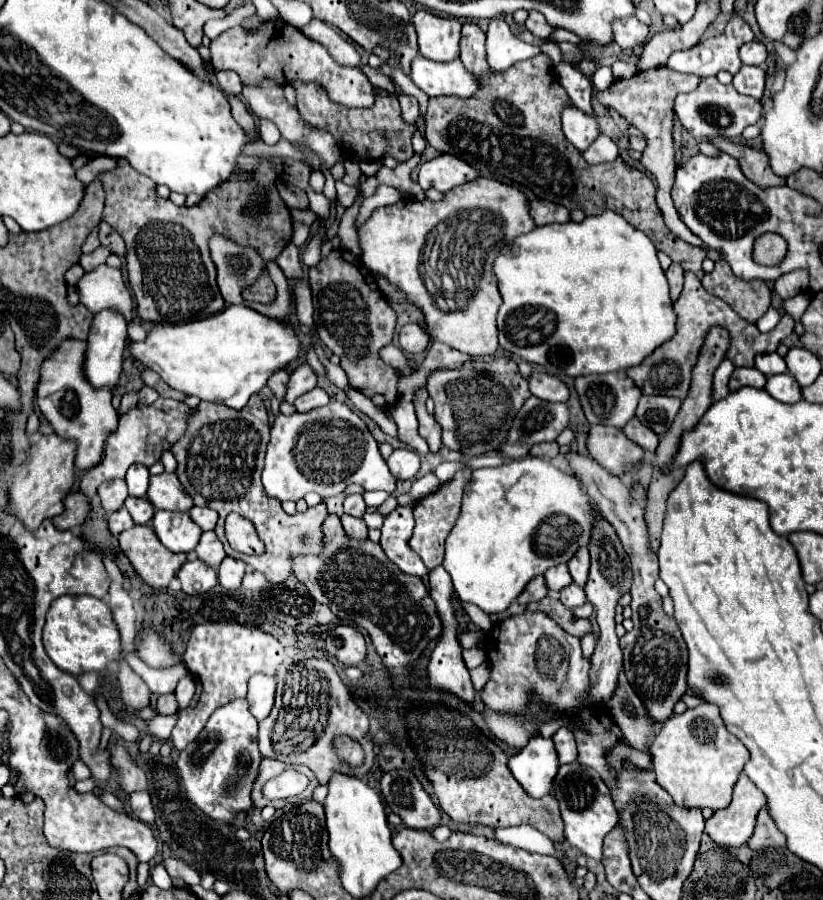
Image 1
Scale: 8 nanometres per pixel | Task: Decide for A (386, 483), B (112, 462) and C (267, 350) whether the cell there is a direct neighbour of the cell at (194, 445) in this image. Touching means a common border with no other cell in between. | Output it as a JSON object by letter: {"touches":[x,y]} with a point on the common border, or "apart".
{"A":{"touches":[263,467]},"B":{"touches":[184,429]},"C":{"touches":[227,405]}}

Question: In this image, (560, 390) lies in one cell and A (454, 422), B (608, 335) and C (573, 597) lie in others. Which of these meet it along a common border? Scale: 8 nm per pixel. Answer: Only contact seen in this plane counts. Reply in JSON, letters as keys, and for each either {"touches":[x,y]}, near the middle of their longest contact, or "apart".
{"A":{"touches":[528,387]},"B":{"touches":[550,373]},"C":"apart"}

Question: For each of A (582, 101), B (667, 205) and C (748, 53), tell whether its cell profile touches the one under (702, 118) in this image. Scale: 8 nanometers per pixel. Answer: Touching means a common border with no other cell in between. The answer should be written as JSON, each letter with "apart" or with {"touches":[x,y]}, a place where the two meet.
{"A":"apart","B":{"touches":[684,93]},"C":"apart"}

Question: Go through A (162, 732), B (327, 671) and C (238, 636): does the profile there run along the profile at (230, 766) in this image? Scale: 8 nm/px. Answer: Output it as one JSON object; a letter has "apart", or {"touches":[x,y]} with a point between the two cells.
{"A":"apart","B":{"touches":[258,742]},"C":{"touches":[207,721]}}

